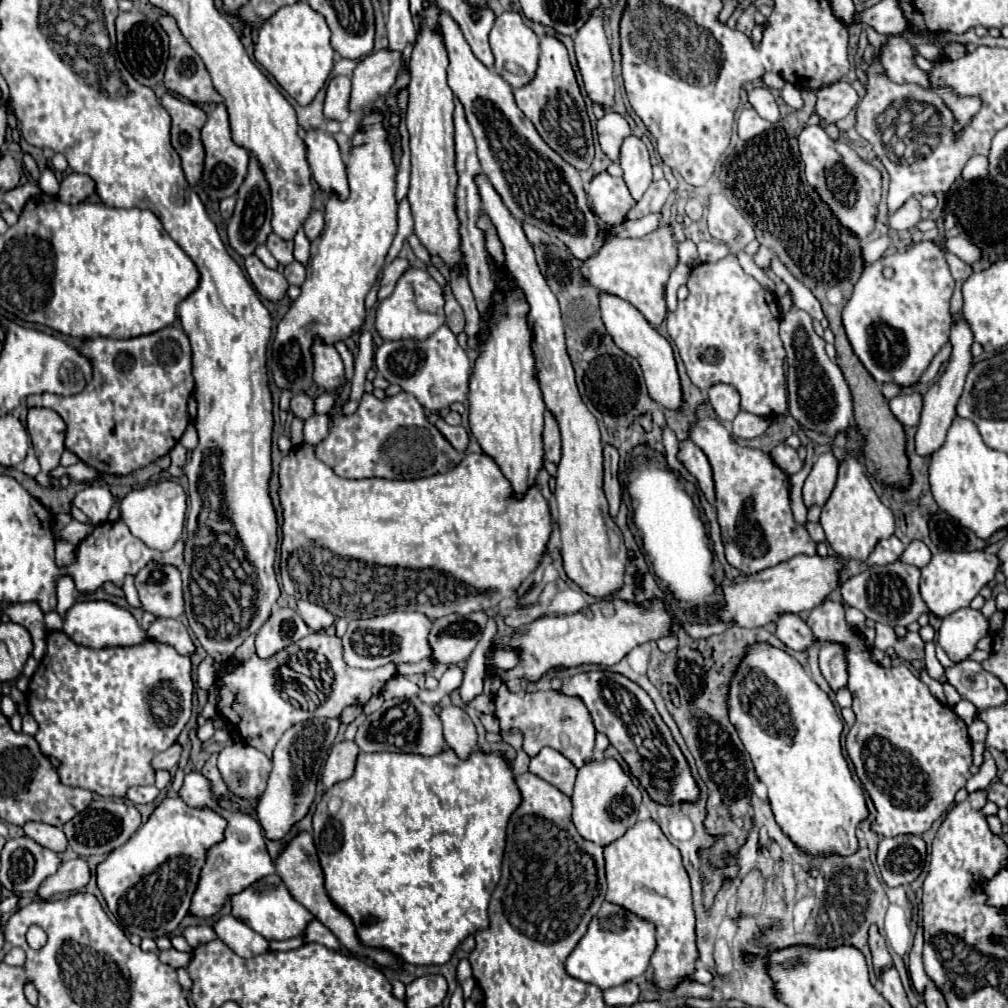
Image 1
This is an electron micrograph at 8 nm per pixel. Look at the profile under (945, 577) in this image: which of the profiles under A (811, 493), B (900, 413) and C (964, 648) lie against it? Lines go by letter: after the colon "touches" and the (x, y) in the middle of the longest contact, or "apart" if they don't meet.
A: apart
B: apart
C: touches (955, 611)

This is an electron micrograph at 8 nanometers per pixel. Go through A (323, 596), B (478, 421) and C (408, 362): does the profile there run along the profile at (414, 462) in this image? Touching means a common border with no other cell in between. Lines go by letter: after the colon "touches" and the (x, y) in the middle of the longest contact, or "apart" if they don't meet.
A: touches (380, 476)
B: apart
C: touches (414, 397)

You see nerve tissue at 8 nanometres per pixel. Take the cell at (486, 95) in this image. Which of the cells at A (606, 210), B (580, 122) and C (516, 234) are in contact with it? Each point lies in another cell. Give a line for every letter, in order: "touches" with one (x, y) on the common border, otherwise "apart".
A: touches (600, 219)
B: touches (540, 134)
C: touches (501, 197)

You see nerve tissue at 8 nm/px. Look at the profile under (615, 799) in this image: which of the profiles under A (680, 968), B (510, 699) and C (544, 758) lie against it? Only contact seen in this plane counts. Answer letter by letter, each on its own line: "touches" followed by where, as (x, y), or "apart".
A: touches (623, 835)
B: touches (585, 763)
C: touches (574, 782)

